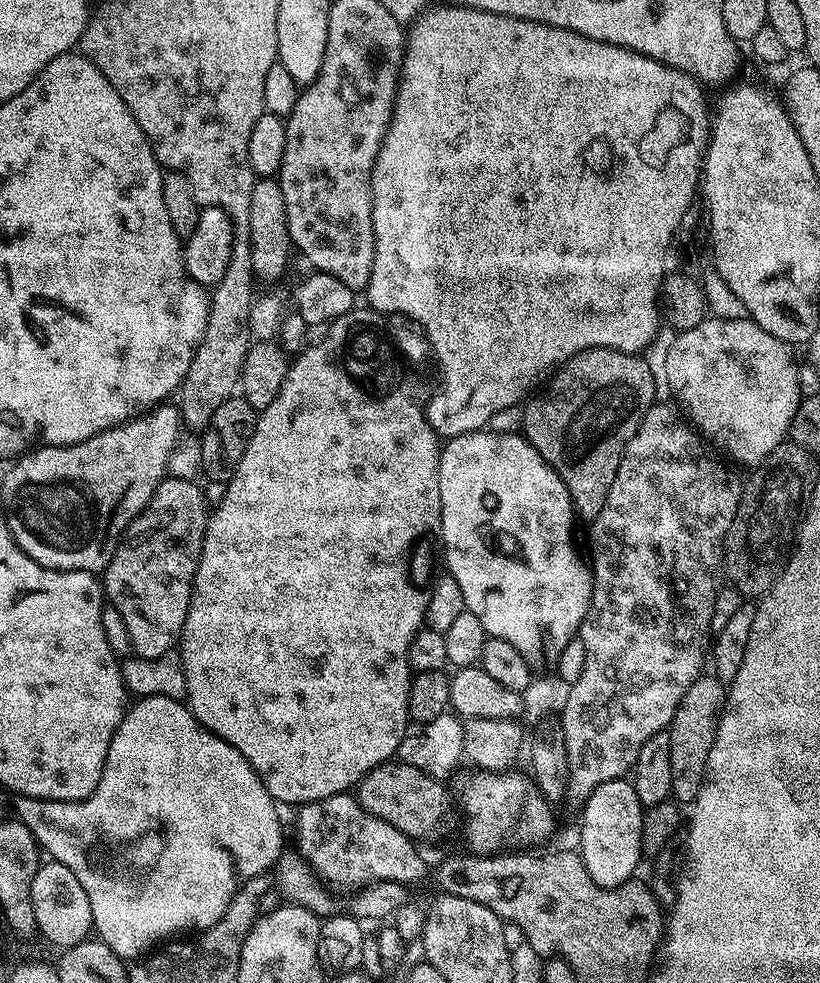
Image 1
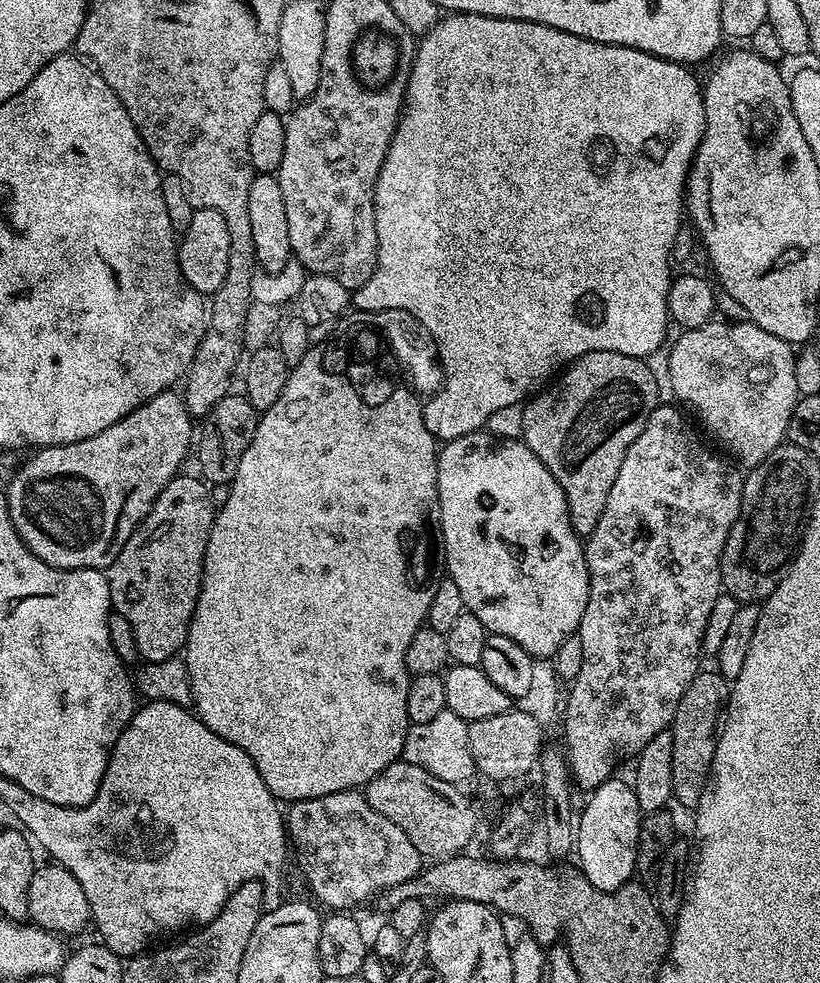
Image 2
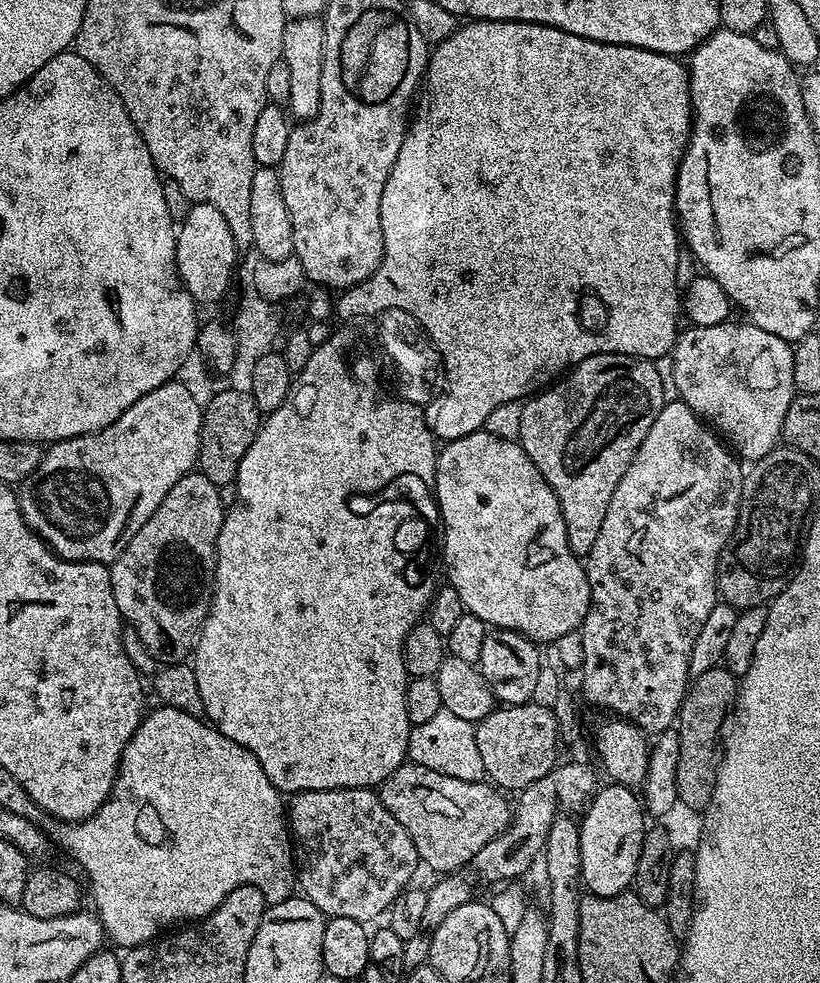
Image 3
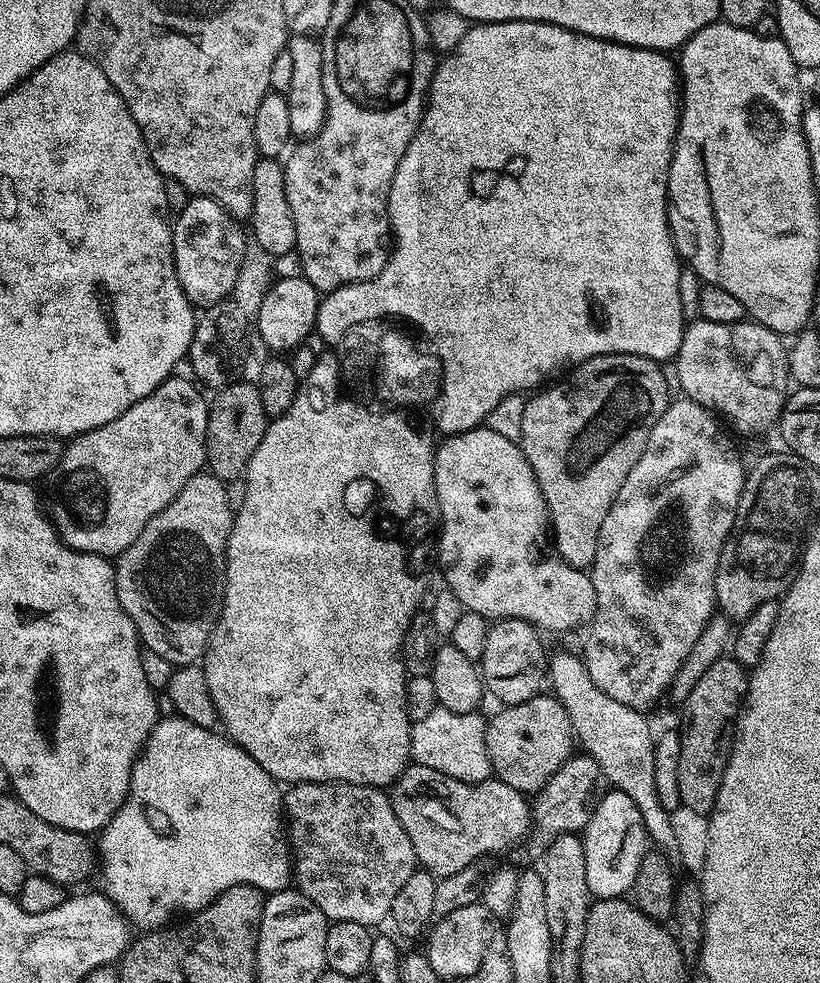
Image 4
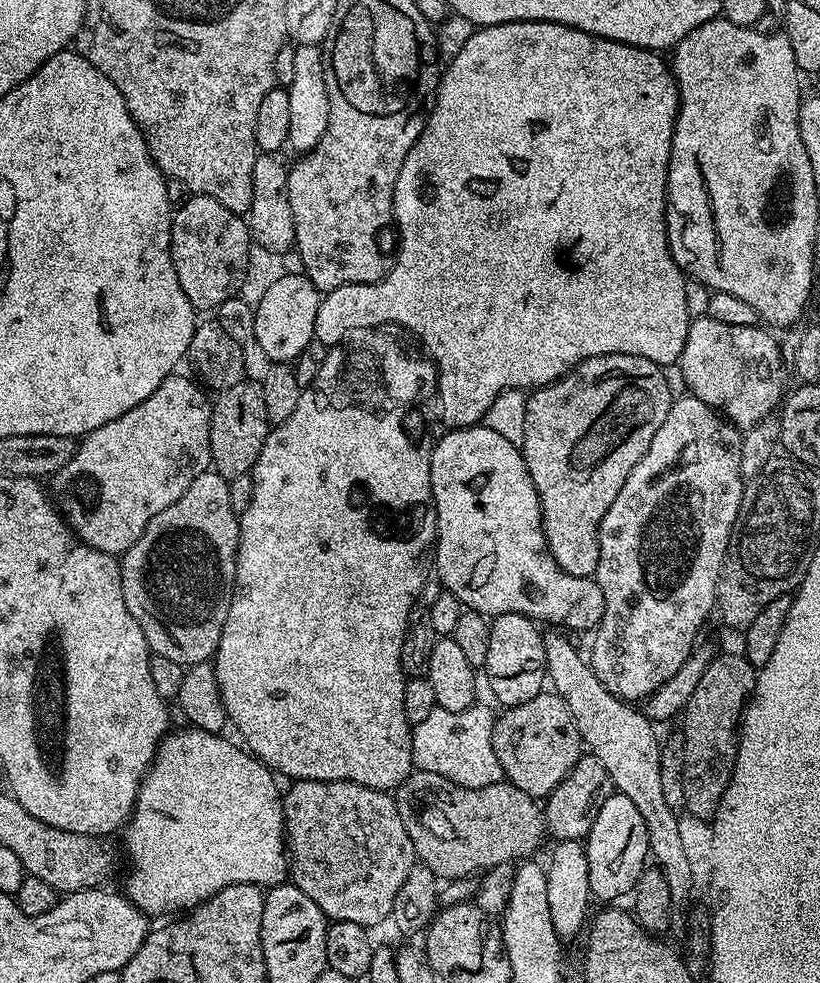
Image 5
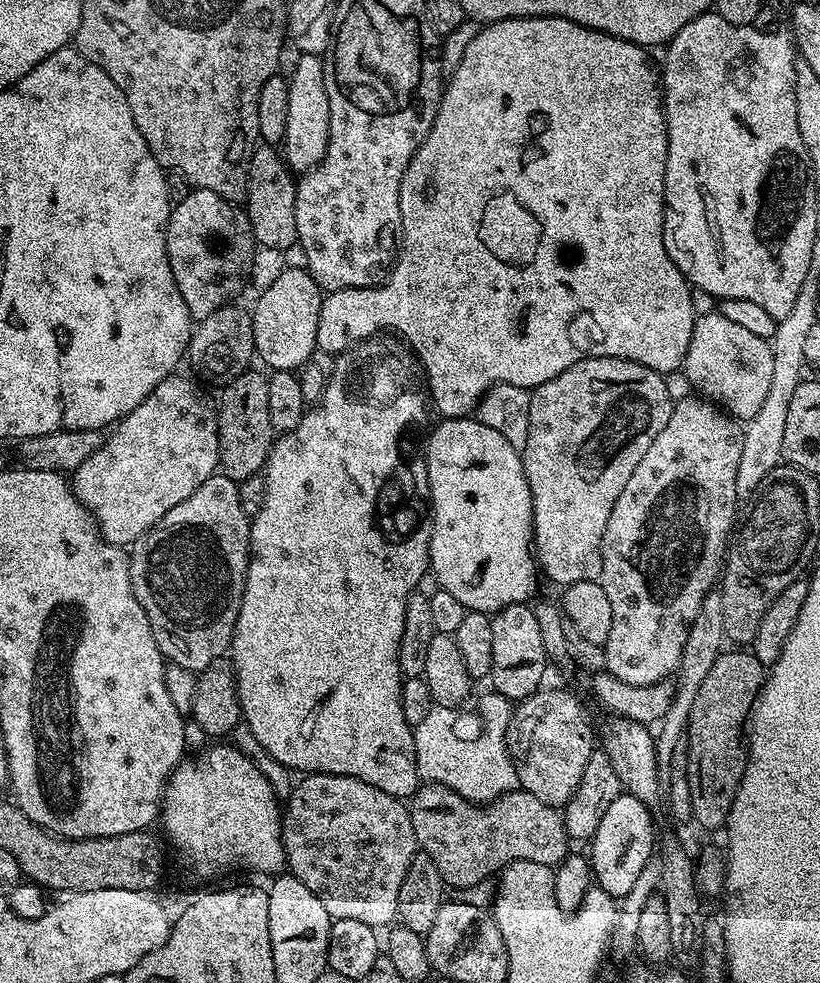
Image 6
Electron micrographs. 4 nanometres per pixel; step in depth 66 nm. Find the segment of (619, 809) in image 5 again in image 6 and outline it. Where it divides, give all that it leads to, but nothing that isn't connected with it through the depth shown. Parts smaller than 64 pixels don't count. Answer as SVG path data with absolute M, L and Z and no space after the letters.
M627 794L614 798L606 814L602 814L602 822L598 822L598 830L590 841L590 863L595 883L606 890L606 894L624 898L642 874L657 841L657 829L652 828L652 815L648 807L638 802L638 798Z

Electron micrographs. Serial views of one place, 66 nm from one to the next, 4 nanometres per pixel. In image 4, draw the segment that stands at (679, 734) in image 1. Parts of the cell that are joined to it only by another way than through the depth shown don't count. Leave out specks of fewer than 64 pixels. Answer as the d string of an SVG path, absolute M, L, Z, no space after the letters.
M725 654L690 690L690 694L682 701L684 708L684 725L678 728L680 734L680 753L678 754L678 794L680 803L688 812L695 809L704 811L712 803L715 796L716 784L719 784L720 768L723 768L723 757L730 751L730 736L724 731L733 727L734 721L740 715L740 707L744 704L744 695L748 689L749 673L744 667L733 660L731 655Z

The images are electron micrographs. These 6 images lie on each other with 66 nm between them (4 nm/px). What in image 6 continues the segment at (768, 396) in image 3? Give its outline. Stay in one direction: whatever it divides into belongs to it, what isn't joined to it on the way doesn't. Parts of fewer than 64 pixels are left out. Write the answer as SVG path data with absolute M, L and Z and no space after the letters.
M712 310L705 316L704 313L697 315L682 370L688 375L693 389L703 399L710 400L723 408L729 416L741 422L747 422L754 414L758 414L762 402L766 402L766 394L769 393L770 382L773 381L774 354L770 354L769 341L758 338L758 334L750 334L750 330L736 325L735 322L729 322L727 318L722 318L718 310Z

